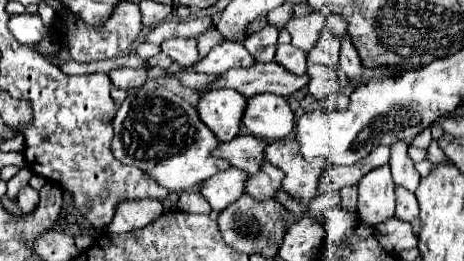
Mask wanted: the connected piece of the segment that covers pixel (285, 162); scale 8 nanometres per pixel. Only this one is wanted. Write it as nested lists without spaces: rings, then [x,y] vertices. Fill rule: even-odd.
[[[293,138],[271,142],[267,146],[267,160],[285,172],[283,190],[289,196],[305,202],[311,202],[313,198],[317,198],[319,178],[327,166],[325,160],[315,158],[307,162],[301,156],[299,144]]]

